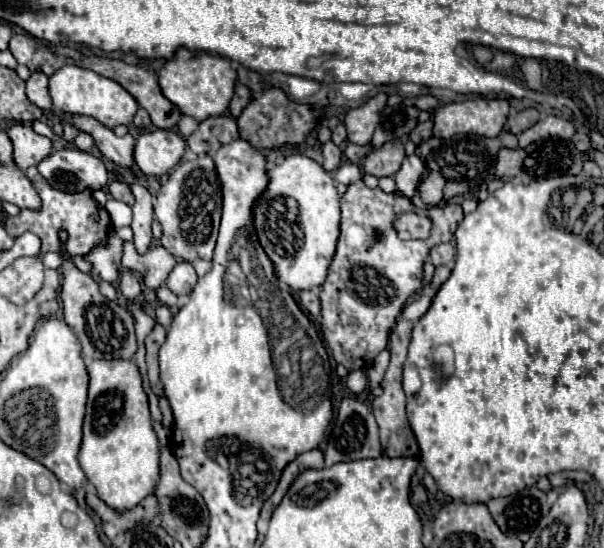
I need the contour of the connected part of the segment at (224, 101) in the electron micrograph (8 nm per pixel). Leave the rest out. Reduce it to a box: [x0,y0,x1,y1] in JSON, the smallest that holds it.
[160,48,236,120]

